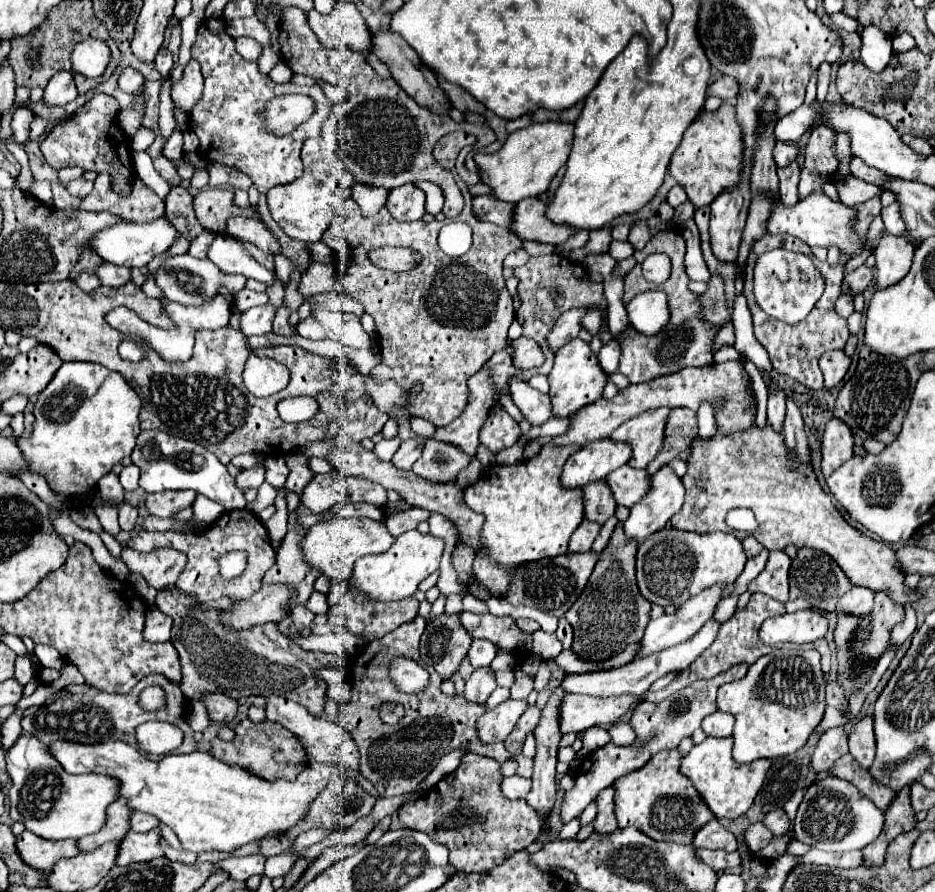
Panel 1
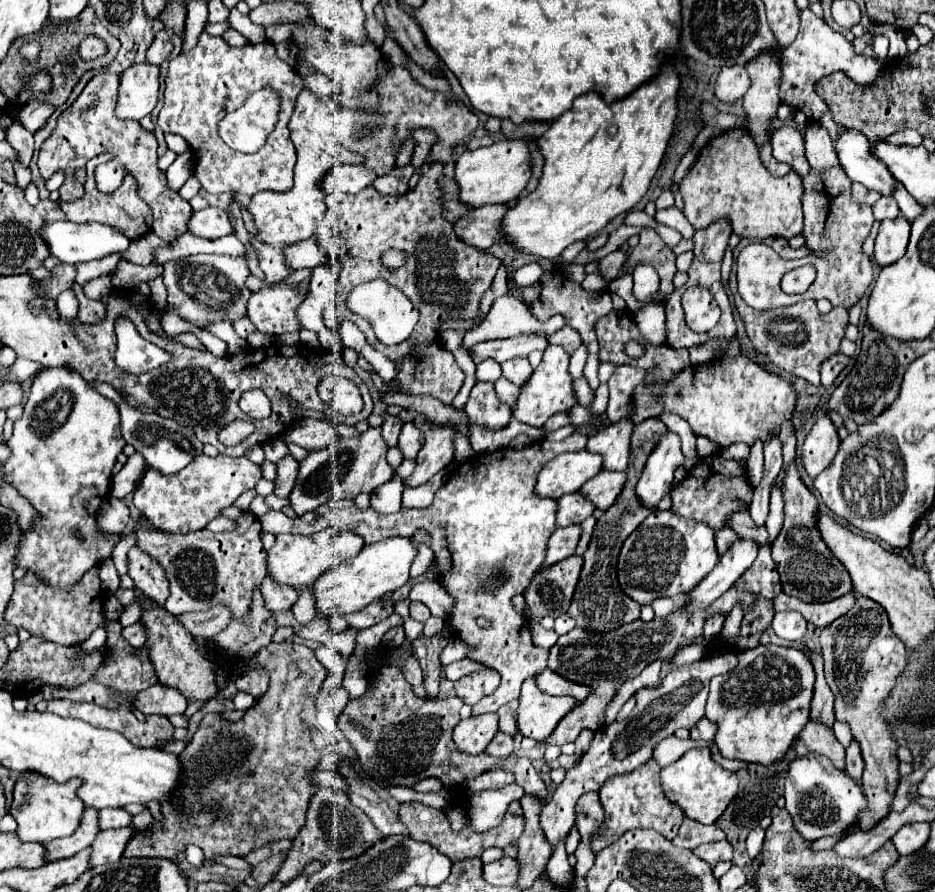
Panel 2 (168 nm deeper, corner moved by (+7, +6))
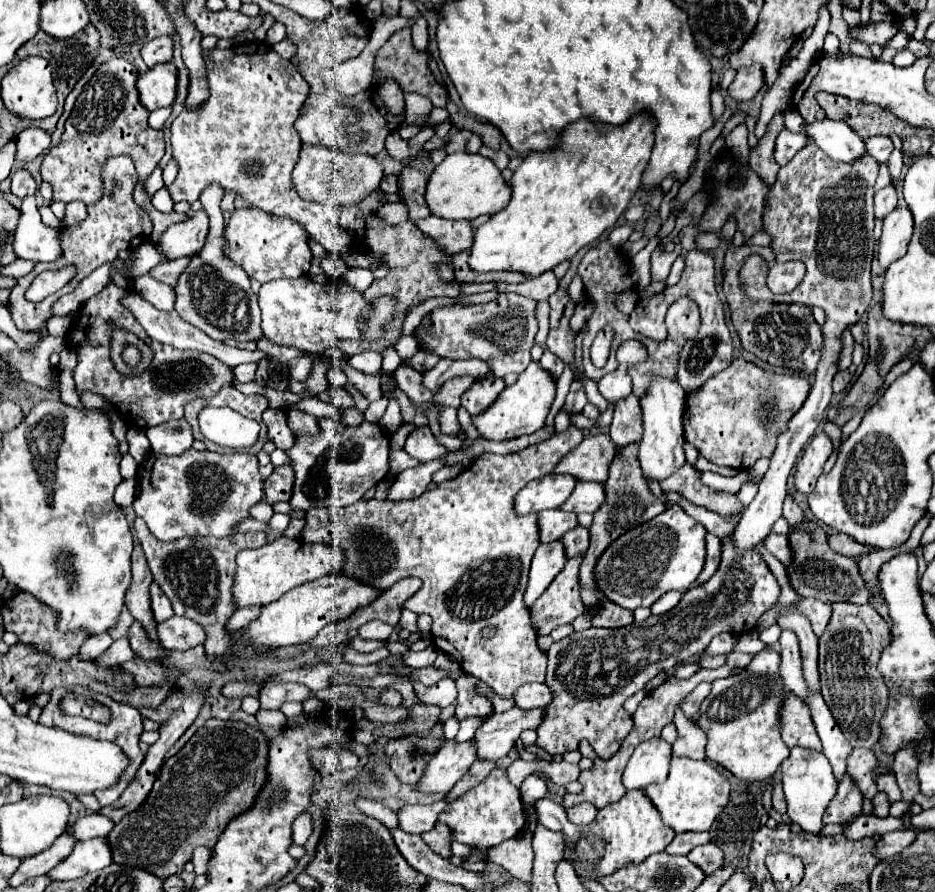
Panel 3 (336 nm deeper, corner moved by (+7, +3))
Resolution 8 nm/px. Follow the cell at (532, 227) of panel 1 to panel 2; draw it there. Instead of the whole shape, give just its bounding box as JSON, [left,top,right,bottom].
[456,204,508,248]

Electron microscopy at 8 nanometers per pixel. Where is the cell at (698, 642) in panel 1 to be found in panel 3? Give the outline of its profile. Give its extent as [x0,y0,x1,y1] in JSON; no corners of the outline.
[512,683,552,709]

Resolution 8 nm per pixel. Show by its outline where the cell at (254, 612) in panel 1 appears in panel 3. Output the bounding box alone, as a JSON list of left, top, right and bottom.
[156,617,204,651]

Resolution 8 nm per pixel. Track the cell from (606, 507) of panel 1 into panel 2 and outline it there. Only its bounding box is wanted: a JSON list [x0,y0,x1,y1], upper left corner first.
[556,492,596,528]

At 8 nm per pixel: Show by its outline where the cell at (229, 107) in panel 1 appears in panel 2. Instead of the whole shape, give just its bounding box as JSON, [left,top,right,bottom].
[158,32,304,209]

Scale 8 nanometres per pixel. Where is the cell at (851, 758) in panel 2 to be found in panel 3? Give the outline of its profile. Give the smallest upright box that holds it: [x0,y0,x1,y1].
[824,775,862,825]

